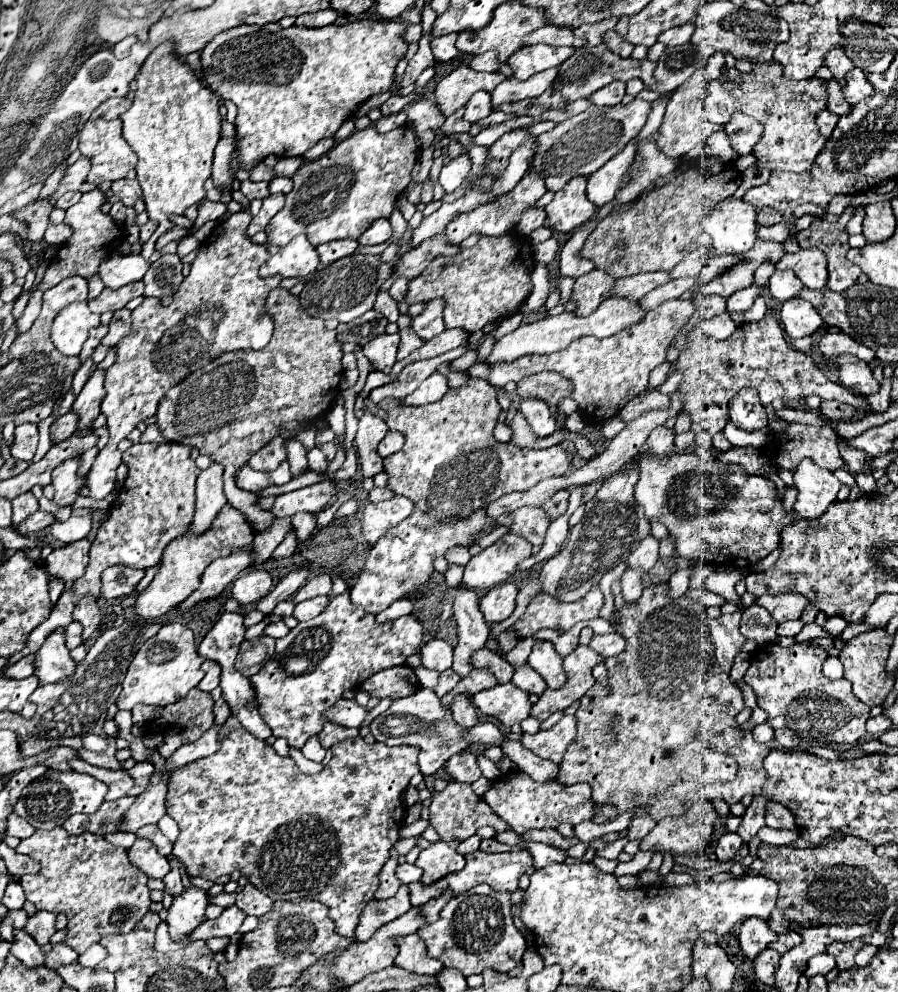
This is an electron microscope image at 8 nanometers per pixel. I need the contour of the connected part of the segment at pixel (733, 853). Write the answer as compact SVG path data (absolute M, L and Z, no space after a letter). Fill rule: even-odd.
M734 832L732 834L724 834L716 844L716 858L720 862L736 860L740 846L742 846L742 838L738 838L738 834L734 834Z

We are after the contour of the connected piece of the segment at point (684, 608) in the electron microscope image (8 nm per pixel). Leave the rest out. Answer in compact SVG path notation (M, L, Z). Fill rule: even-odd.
M660 582L660 584L646 584L642 598L638 602L634 602L634 606L630 606L630 602L626 602L620 610L612 612L610 622L614 624L614 632L622 634L626 638L626 650L614 658L606 660L606 668L608 668L608 682L610 682L610 692L604 690L604 686L594 684L582 698L580 698L580 708L576 710L576 722L578 722L578 734L574 738L574 742L570 744L570 750L566 750L566 754L562 756L562 764L560 764L560 782L562 784L576 784L576 782L586 782L592 788L592 800L594 804L610 804L618 810L618 814L632 810L632 808L640 808L642 814L648 812L654 820L662 820L662 818L678 818L682 814L686 814L686 810L700 798L696 798L694 786L692 782L702 782L702 784L714 784L714 782L704 782L694 774L694 768L698 766L698 752L702 750L714 750L714 752L724 752L734 756L734 760L738 762L738 774L736 774L736 802L740 802L744 796L758 796L762 792L762 784L766 782L766 770L762 766L764 758L770 754L770 746L768 744L758 744L752 740L752 732L750 730L742 730L740 724L736 722L736 714L744 708L744 700L742 700L742 692L740 688L730 680L730 668L734 664L734 658L742 652L742 646L746 642L746 638L740 634L740 612L734 614L722 614L720 618L710 620L706 616L706 610L700 602L692 602L686 596L680 598L670 598L668 596L668 582ZM614 714L618 714L618 726L614 730L608 730L610 720L614 718Z

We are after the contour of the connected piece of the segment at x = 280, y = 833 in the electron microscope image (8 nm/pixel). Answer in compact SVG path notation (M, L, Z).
M230 716L226 720L226 724L220 730L220 750L208 758L196 760L188 766L182 766L178 770L172 772L170 784L168 784L168 796L166 796L166 814L176 820L176 824L180 826L180 836L174 844L172 854L188 868L190 876L202 876L208 880L216 880L218 876L230 874L234 870L240 870L242 876L248 878L250 884L254 884L260 892L264 892L268 898L272 900L298 900L298 898L310 898L316 902L322 902L324 906L328 906L330 910L330 918L334 920L334 930L338 930L338 934L352 938L354 930L358 926L358 918L362 914L362 908L366 906L366 902L370 902L374 898L374 890L378 888L378 874L382 870L382 866L388 860L388 850L394 846L394 842L398 840L398 828L404 826L404 818L406 818L406 804L404 804L404 790L408 788L410 778L420 772L418 770L418 746L396 746L390 748L386 744L366 744L364 738L348 738L338 742L336 746L332 746L332 760L326 764L326 768L316 774L316 776L308 776L302 774L296 766L296 762L292 758L282 758L274 752L272 746L268 746L264 740L254 738L240 722L238 718Z

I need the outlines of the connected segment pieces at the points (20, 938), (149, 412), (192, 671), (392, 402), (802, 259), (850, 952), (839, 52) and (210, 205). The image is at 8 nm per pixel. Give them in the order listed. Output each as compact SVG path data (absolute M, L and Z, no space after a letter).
M16 930L14 932L14 940L12 940L12 950L10 950L20 962L24 962L26 966L38 966L44 964L44 952L40 950L40 946L34 942L34 938L30 938L30 934L26 934L24 930Z
M241 210L232 214L226 221L224 221L222 223L222 229L221 224L216 227L206 240L206 243L204 242L200 246L200 250L198 250L198 254L196 254L196 260L192 262L190 274L184 278L182 286L180 286L178 292L174 294L174 298L172 298L174 302L172 302L172 304L162 306L158 298L144 298L144 302L132 312L132 328L130 328L130 334L126 334L126 338L122 338L122 342L116 346L118 358L116 358L116 362L106 370L106 386L104 386L104 388L106 388L106 396L104 396L104 400L102 400L102 414L106 414L106 418L108 418L106 428L108 428L108 432L110 432L110 440L108 440L108 444L98 452L98 458L94 460L94 466L90 468L90 474L88 474L88 490L90 490L90 496L92 496L92 498L102 500L102 498L106 498L106 496L114 490L114 484L116 484L116 468L122 464L122 454L120 454L120 450L116 448L118 442L124 440L124 438L136 428L138 422L148 420L148 418L152 418L152 416L156 414L156 408L158 408L160 398L162 398L172 386L176 386L176 384L182 382L188 374L192 374L194 370L206 366L208 362L212 362L214 358L218 358L218 356L222 356L222 354L226 354L226 352L232 352L232 350L260 350L262 346L266 346L266 344L270 342L270 338L272 338L272 320L270 320L268 316L262 318L262 320L258 320L258 316L260 316L260 312L262 312L262 308L264 308L264 302L266 302L266 298L268 298L268 292L274 290L274 288L280 284L282 278L278 278L278 276L276 276L276 278L260 278L260 276L258 276L258 270L260 270L260 266L270 258L270 252L266 250L266 246L254 244L254 242L246 236L246 230L251 220L252 215L247 210Z
M164 624L160 632L146 640L134 656L122 682L122 692L116 700L118 710L132 710L136 704L168 706L178 702L188 694L188 690L198 686L200 678L204 676L200 670L202 662L204 658L196 654L196 642L190 628L184 624Z
M468 378L464 386L450 388L438 402L432 404L406 406L398 398L384 398L378 406L386 412L384 422L388 430L398 430L406 438L406 444L400 452L384 458L384 472L388 474L386 486L392 492L410 498L414 502L414 510L404 522L390 528L372 546L366 566L350 592L350 600L372 614L386 610L394 600L404 598L408 592L418 590L432 576L434 572L432 562L436 556L444 556L444 552L456 544L470 548L472 536L476 532L492 528L494 522L486 518L486 508L490 502L514 490L530 490L540 480L562 476L570 468L570 456L562 446L552 446L546 450L530 450L496 442L492 432L502 408L496 400L496 388L482 378Z
M818 248L800 250L796 254L782 256L782 262L776 262L778 270L794 270L794 274L802 280L806 288L820 290L826 286L828 270L826 270L826 256Z
M858 938L854 942L834 942L830 948L828 948L828 954L832 954L836 958L836 968L838 970L850 970L854 968L854 956L856 952L864 946L864 942Z
M834 46L828 54L826 54L824 60L824 66L830 68L830 72L838 72L834 74L834 80L838 80L840 84L844 82L844 76L854 68L854 64L850 62L850 58L846 58L844 48L842 46Z
M204 198L204 200L198 204L198 217L191 229L192 233L199 229L204 222L208 222L208 220L218 220L224 212L226 212L226 204L222 204L222 202L210 202L210 200Z

